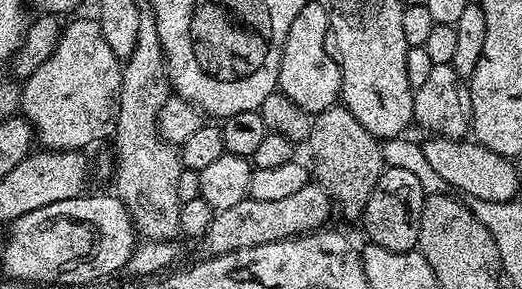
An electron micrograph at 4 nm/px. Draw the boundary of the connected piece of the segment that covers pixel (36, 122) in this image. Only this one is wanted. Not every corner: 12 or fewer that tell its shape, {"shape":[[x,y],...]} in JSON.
{"shape":[[93,18],[68,21],[24,81],[44,149],[114,133],[122,61]]}

